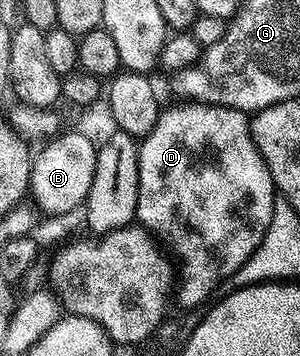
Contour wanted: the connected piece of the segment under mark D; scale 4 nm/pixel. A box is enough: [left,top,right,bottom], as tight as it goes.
[136,102,275,310]

